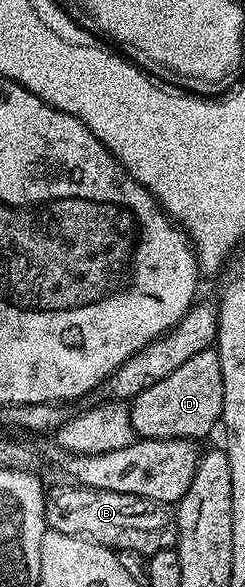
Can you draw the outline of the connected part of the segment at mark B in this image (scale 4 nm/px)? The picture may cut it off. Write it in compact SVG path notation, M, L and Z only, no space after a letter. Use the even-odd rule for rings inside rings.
M65 484L69 485L50 488L45 495L45 524L52 532L83 537L114 551L139 551L142 555L176 546L175 513L166 502L123 495L123 491L99 491L86 485Z

